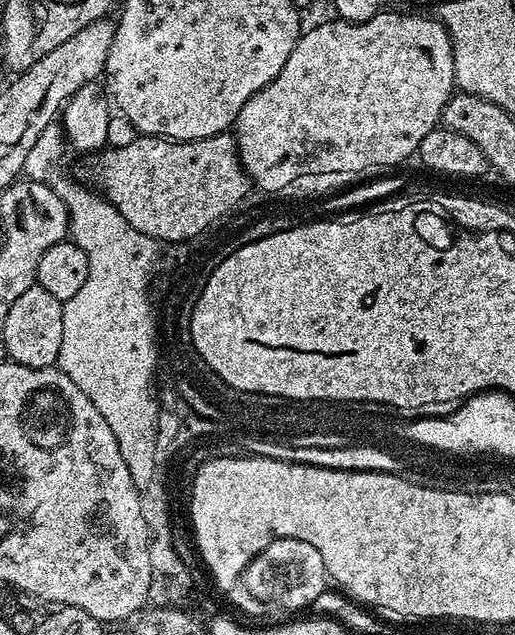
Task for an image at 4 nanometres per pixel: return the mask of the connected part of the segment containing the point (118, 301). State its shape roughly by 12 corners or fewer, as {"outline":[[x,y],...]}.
{"outline":[[62,123],[26,179],[65,202],[89,278],[57,367],[157,478],[151,271],[160,245],[63,173]]}

